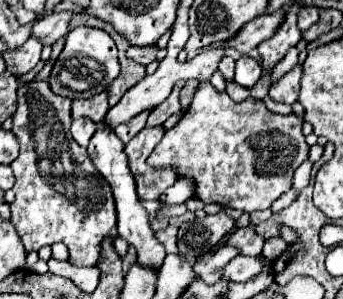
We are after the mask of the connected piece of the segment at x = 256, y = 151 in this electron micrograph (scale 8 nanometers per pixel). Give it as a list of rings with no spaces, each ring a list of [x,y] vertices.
[[[201,81],[199,89],[193,97],[193,103],[179,119],[175,127],[171,127],[161,143],[149,155],[149,165],[167,167],[175,165],[181,177],[189,177],[195,181],[195,197],[205,203],[217,203],[221,207],[233,207],[241,211],[257,211],[269,209],[275,199],[291,189],[291,179],[295,169],[307,159],[309,145],[301,131],[303,119],[295,113],[281,115],[273,113],[265,107],[261,99],[247,97],[241,103],[235,103],[225,91],[217,91],[209,81]]]

